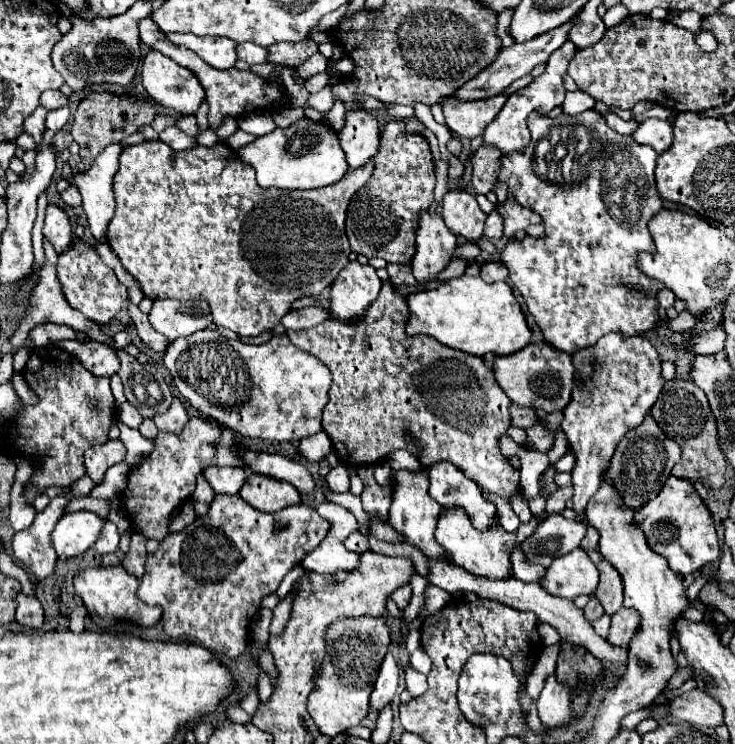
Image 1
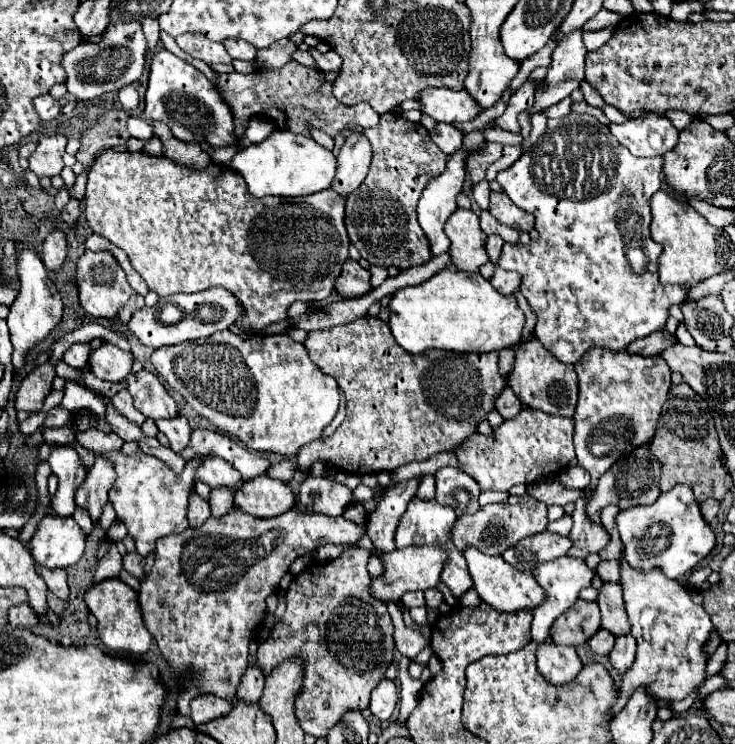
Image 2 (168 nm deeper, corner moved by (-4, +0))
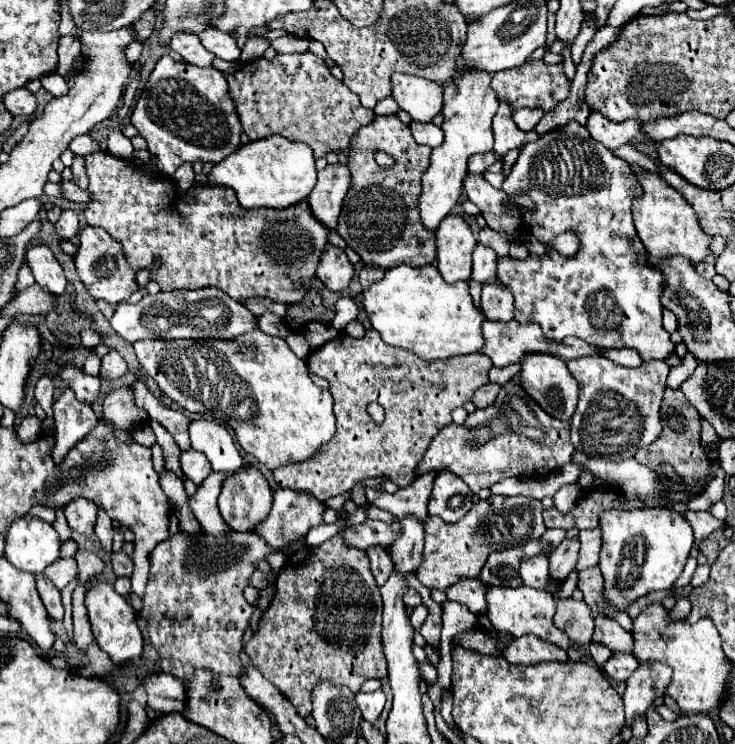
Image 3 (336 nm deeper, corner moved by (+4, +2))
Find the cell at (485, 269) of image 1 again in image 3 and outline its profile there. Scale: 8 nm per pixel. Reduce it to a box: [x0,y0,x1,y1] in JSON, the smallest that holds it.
[482,284,514,320]

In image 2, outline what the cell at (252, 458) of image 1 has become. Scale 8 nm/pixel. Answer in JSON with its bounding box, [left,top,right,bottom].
[182,428,268,480]

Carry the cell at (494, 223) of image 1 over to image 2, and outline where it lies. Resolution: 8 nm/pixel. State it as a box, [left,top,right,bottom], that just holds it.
[486,236,504,266]

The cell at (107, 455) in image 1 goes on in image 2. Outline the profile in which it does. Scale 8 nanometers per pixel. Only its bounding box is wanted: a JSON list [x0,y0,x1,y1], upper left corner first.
[74,456,114,524]

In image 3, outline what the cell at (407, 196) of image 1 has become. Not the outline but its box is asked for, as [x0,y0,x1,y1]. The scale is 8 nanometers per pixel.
[338,114,436,268]

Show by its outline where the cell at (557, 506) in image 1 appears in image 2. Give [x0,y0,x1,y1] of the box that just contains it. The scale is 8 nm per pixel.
[464,548,546,614]

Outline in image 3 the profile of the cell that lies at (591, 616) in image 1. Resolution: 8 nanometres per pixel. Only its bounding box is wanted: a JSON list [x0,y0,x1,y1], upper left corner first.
[554,598,594,644]

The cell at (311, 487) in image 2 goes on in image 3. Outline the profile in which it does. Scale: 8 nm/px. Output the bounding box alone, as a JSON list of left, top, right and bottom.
[254,488,326,548]

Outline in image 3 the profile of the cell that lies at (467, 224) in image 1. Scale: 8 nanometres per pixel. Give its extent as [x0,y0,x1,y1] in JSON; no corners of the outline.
[436,214,476,282]

